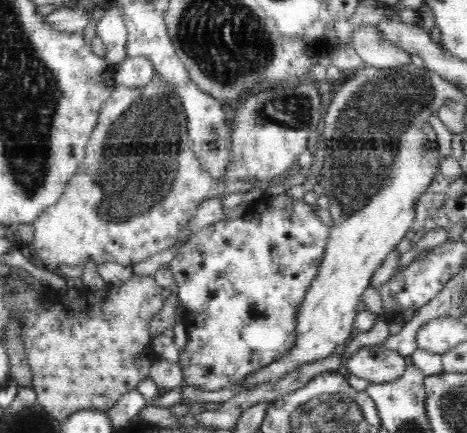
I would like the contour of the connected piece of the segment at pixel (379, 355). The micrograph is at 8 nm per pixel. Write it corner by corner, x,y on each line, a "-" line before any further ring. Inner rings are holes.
378,343
356,350
344,366
344,372
376,384
402,378
405,369
405,357

